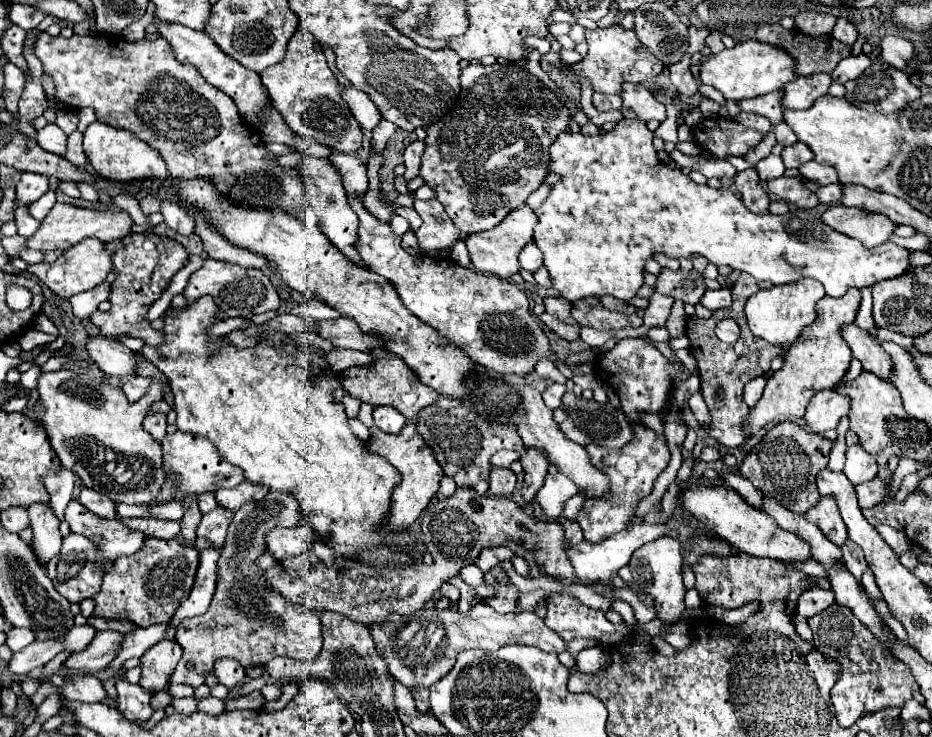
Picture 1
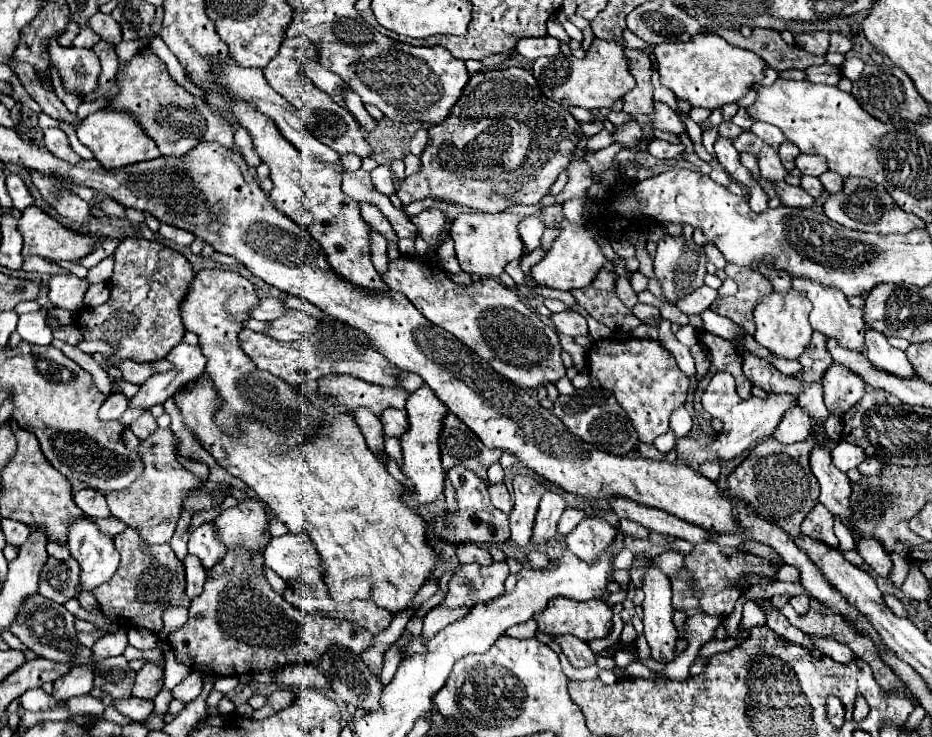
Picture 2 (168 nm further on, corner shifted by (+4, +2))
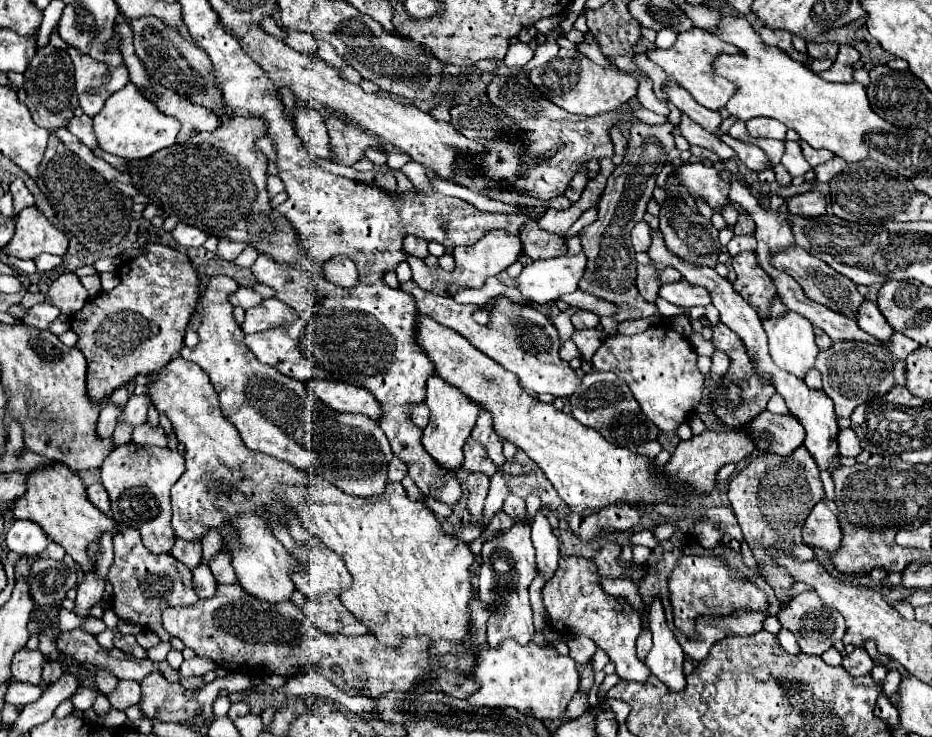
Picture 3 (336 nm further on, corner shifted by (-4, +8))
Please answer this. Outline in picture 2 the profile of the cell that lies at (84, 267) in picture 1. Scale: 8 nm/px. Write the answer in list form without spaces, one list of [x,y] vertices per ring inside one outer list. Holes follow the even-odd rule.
[[[71,272],[65,274],[51,274],[49,278],[49,300],[57,308],[65,310],[79,310],[83,306],[83,296],[89,288],[87,278],[79,278]]]

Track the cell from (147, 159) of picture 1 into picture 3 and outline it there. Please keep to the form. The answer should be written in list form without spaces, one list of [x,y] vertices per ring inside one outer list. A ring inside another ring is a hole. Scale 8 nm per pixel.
[[[129,82],[117,94],[111,94],[103,110],[97,116],[93,116],[93,128],[99,140],[99,146],[105,152],[111,152],[129,162],[135,162],[135,160],[141,160],[159,152],[161,148],[173,146],[181,124],[173,116],[167,116],[161,110],[157,110],[157,106],[151,100],[147,100],[137,90],[135,84]]]

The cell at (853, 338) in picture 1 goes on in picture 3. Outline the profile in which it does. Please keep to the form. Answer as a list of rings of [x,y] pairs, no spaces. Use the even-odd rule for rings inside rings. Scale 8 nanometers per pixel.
[[[793,244],[793,246],[789,246],[789,250],[781,250],[781,254],[771,254],[769,262],[773,262],[773,266],[777,266],[777,270],[781,270],[781,272],[789,274],[791,278],[795,278],[797,284],[803,288],[803,292],[811,300],[815,300],[819,304],[825,304],[825,306],[829,306],[837,312],[843,312],[849,318],[855,318],[855,314],[857,314],[857,310],[863,302],[863,296],[857,292],[855,284],[849,278],[837,274],[831,266],[825,266],[825,262],[817,260],[807,250],[801,250],[801,246]]]

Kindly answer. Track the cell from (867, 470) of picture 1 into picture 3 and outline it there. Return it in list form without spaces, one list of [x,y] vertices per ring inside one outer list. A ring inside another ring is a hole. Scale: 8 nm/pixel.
[[[851,428],[839,430],[839,434],[837,434],[837,450],[839,450],[841,456],[853,456],[853,458],[861,452],[859,438]]]

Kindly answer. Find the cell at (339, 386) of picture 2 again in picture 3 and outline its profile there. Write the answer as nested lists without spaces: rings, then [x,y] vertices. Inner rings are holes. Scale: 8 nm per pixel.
[[[309,380],[307,390],[311,396],[321,400],[331,410],[359,412],[373,420],[381,418],[379,402],[365,388],[345,382],[333,382],[333,380]]]

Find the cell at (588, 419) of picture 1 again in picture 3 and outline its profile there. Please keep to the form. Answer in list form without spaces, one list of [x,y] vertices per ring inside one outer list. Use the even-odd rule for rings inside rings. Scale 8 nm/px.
[[[599,370],[589,372],[581,380],[579,390],[571,396],[569,406],[575,420],[579,420],[587,428],[595,428],[597,432],[603,434],[603,438],[607,438],[607,442],[613,442],[615,446],[635,450],[645,442],[657,440],[659,434],[657,426],[653,426],[653,422],[649,422],[649,418],[641,414],[641,408],[633,398],[629,386],[621,382],[613,372],[599,372]]]

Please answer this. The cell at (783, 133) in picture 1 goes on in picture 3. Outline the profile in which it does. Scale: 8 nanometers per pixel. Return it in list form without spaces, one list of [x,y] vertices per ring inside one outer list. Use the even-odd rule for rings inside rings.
[[[753,118],[747,122],[747,132],[753,138],[777,138],[785,140],[787,126],[773,118]]]

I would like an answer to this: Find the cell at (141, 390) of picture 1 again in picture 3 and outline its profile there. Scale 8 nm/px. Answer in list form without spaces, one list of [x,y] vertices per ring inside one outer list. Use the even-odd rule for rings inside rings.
[[[111,402],[101,408],[99,420],[97,420],[97,436],[99,438],[111,438],[113,436],[113,430],[117,426],[117,416],[119,414],[121,414],[121,408],[117,408]]]

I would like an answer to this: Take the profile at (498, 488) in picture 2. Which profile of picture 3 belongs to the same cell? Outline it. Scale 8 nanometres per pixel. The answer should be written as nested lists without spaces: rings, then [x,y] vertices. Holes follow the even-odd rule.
[[[509,494],[509,496],[505,498],[503,512],[505,512],[507,516],[511,516],[515,522],[529,522],[529,516],[527,516],[527,512],[525,512],[525,500],[519,498],[519,496]]]

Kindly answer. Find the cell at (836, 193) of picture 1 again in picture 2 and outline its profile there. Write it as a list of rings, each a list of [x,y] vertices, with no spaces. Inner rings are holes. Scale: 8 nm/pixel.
[[[801,176],[801,188],[805,192],[809,192],[813,198],[823,196],[823,192],[825,192],[825,188],[821,186],[821,180],[813,178],[813,176]]]

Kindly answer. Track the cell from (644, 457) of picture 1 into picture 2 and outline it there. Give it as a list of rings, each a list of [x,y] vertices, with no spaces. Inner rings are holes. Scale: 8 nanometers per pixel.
[[[583,518],[579,526],[565,536],[565,544],[573,554],[585,562],[595,562],[595,558],[615,540],[617,530],[611,528],[601,518]]]

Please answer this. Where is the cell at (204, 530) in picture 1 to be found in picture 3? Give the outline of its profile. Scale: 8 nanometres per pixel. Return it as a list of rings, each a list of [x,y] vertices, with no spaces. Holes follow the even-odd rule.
[[[219,552],[211,564],[209,564],[217,584],[237,584],[237,576],[235,576],[235,570],[233,570],[233,564],[231,564],[231,556],[225,554],[225,552]]]

